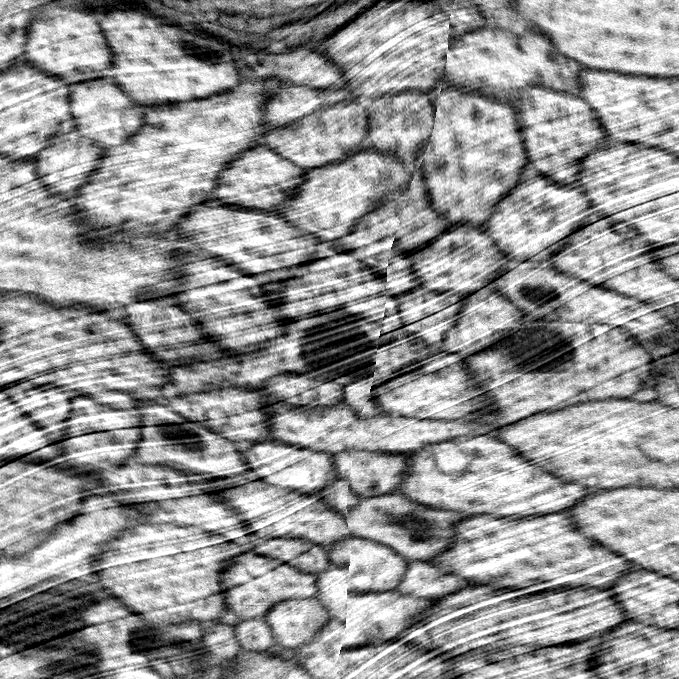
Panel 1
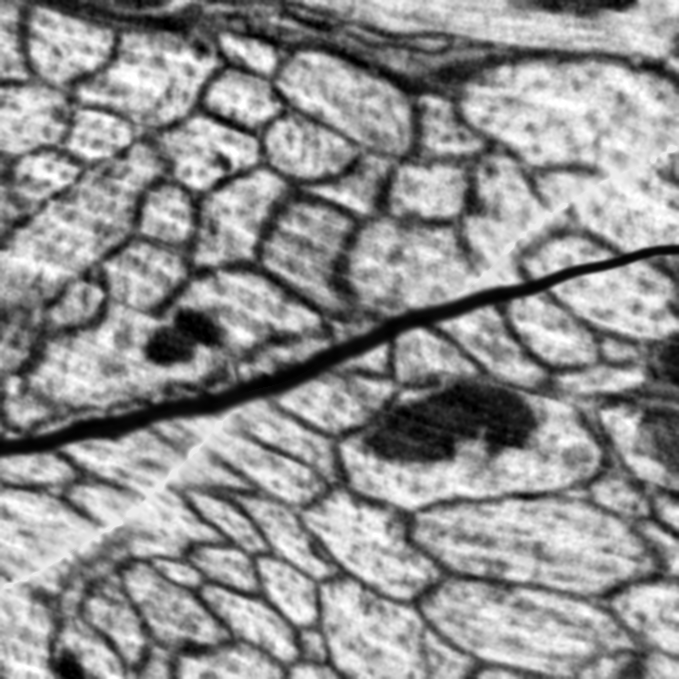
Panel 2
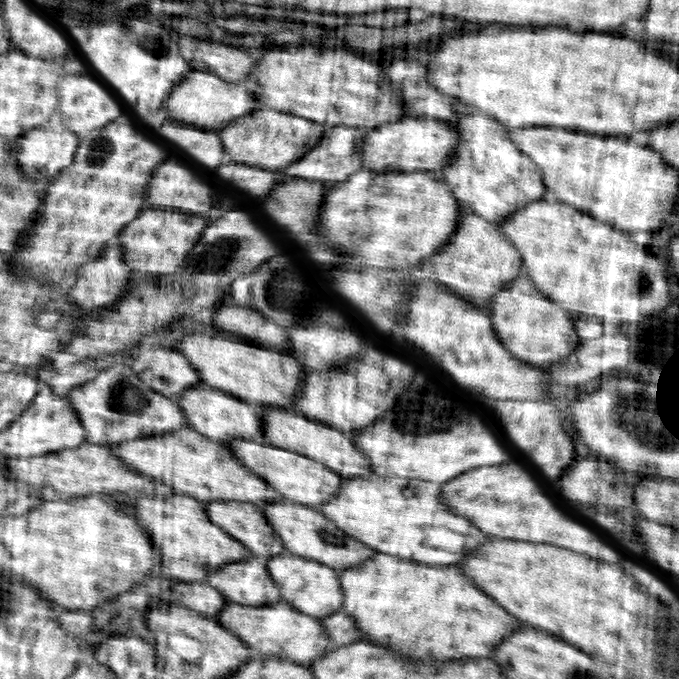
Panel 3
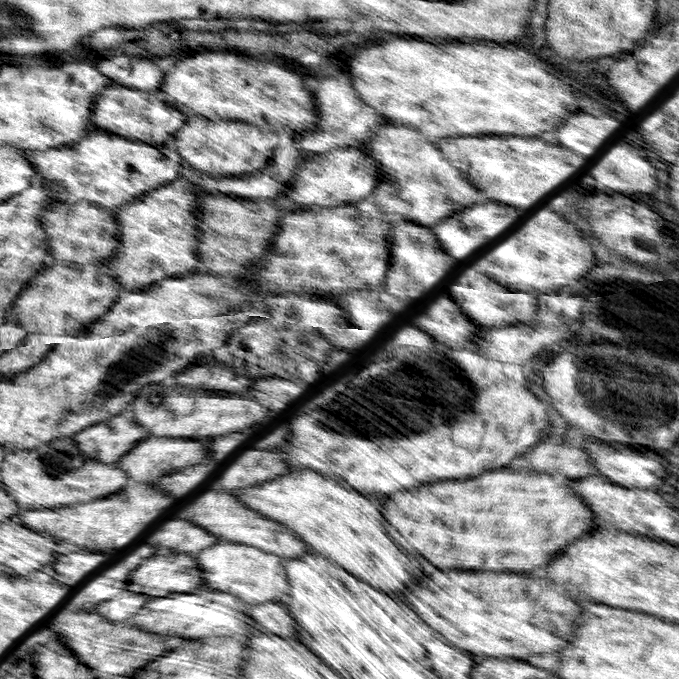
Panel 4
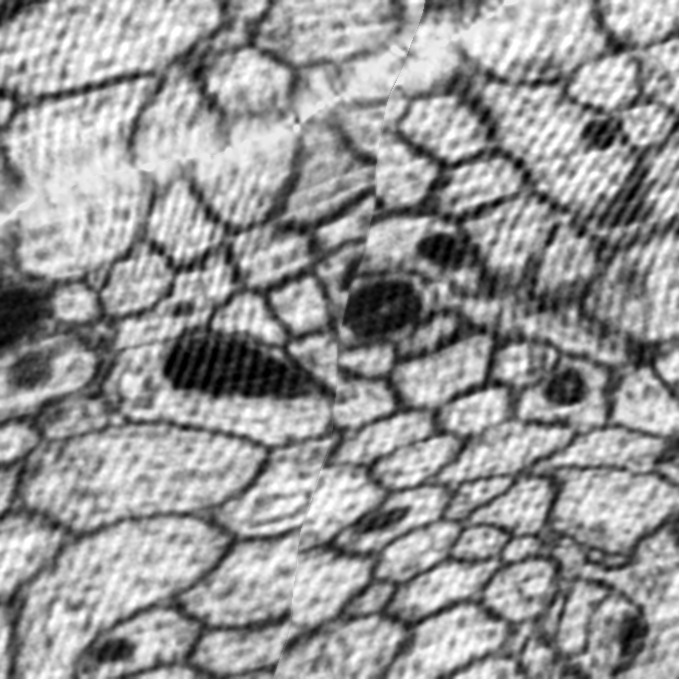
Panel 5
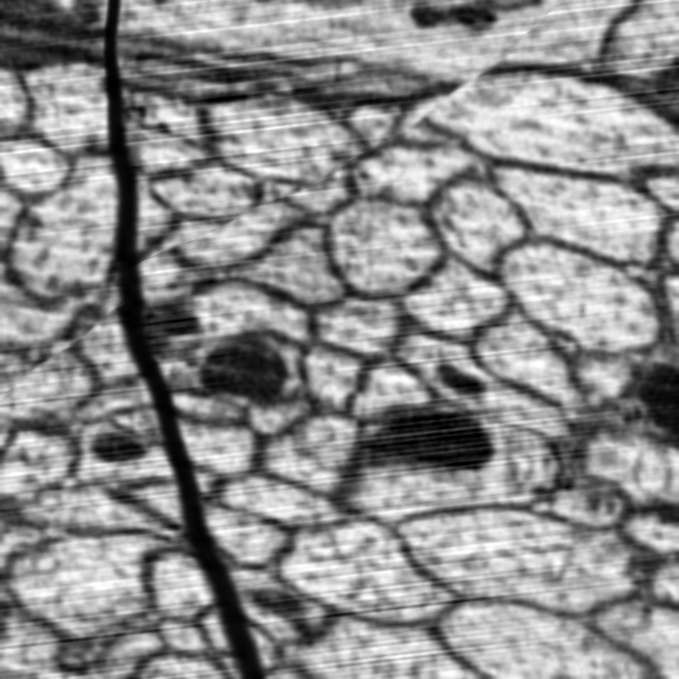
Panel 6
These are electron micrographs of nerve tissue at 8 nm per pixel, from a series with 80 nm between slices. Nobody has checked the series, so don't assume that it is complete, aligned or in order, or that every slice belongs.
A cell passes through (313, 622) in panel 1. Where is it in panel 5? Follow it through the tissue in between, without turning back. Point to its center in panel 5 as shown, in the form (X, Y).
(479, 542)

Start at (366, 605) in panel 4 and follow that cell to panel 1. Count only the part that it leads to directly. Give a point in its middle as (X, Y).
(534, 553)

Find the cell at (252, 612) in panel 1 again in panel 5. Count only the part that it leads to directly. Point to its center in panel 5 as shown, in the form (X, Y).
(521, 511)

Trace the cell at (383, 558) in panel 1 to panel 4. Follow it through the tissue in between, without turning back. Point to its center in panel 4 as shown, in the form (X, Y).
(255, 575)

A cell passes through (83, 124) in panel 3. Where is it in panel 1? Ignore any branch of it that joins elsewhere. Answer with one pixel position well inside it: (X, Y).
(103, 111)

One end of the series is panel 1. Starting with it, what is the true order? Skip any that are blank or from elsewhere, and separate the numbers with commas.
1, 6, 5, 3, 2, 4

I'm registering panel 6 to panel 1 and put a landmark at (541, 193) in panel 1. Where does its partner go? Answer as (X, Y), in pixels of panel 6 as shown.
(473, 285)

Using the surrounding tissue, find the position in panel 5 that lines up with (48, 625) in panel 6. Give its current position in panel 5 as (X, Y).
(622, 535)

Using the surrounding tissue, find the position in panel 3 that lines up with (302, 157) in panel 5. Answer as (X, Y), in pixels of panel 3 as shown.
(335, 209)

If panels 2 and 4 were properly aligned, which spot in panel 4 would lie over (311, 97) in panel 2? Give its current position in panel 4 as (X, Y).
(217, 102)

